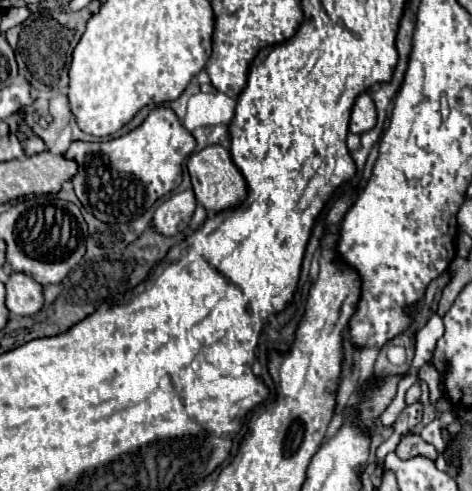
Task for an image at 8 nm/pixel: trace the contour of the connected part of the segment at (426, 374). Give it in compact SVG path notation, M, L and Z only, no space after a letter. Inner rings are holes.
M426 363L422 369L420 369L420 379L422 381L426 381L428 383L428 389L430 389L430 401L436 405L438 403L438 397L442 397L442 389L440 389L440 375L438 375L438 371L430 365L430 363Z

